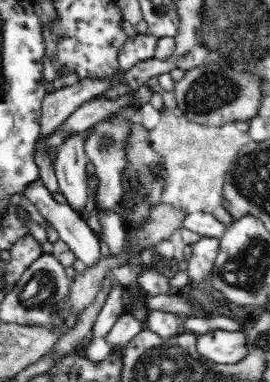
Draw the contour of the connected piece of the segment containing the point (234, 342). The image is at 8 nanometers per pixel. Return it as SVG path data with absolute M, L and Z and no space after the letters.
M215 329L197 336L197 350L216 365L228 365L242 361L248 355L246 331Z

